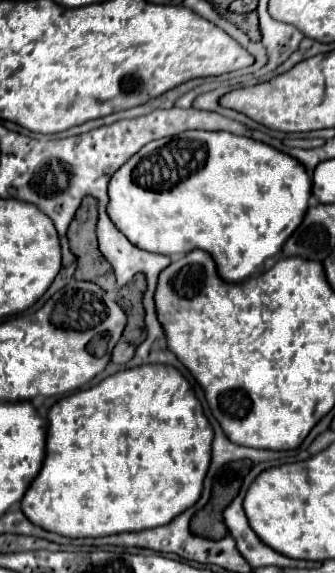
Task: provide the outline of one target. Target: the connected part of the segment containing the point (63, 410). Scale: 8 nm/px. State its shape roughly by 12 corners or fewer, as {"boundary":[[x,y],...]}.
{"boundary":[[171,365],[61,399],[21,509],[63,537],[171,523],[213,429]]}

